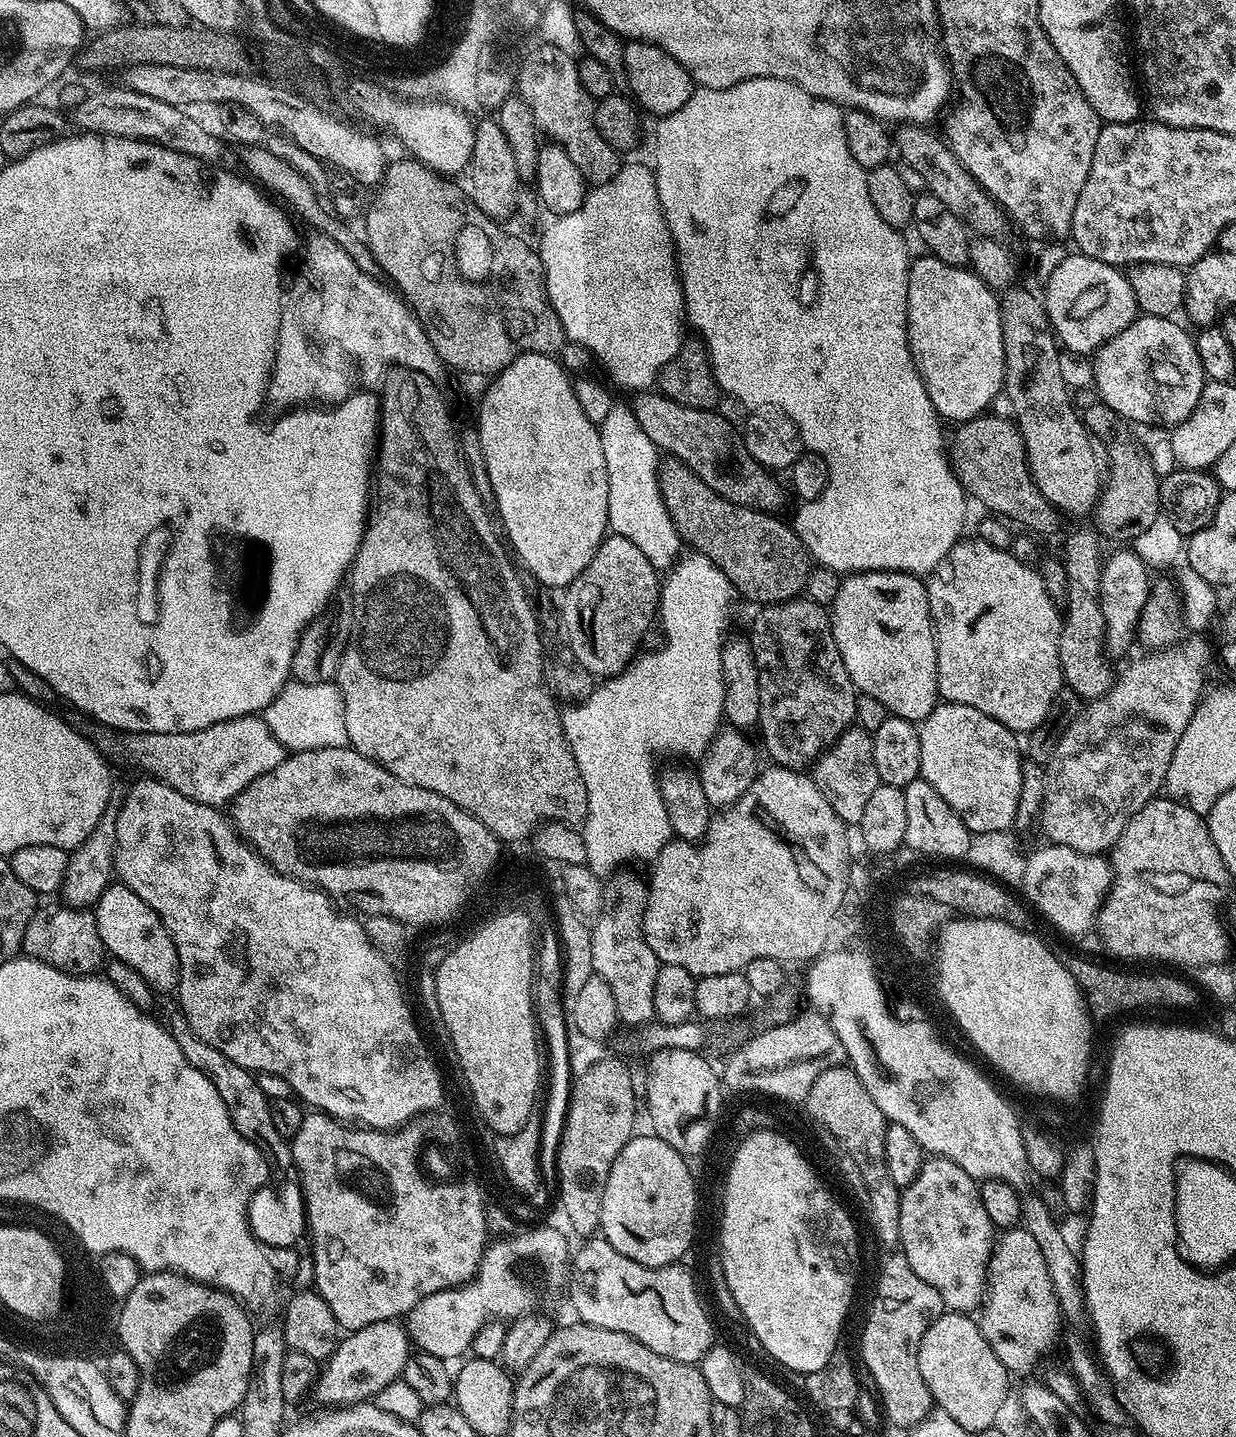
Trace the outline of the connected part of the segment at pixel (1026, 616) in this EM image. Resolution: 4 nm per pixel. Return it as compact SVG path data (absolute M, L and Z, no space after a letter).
M961 538L955 541L949 547L946 558L942 558L942 562L938 562L938 566L932 569L926 580L932 628L936 632L936 691L941 701L962 706L974 706L974 710L982 710L982 714L1002 722L1002 726L1006 726L1011 732L1027 734L1047 720L1050 706L1064 684L1064 676L1060 673L1060 655L1058 654L1062 616L1058 610L1056 613L1057 603L1047 594L1043 579L1033 565L1018 562L1009 550L998 550L994 546L990 546L990 542L982 542L978 538L971 539Z

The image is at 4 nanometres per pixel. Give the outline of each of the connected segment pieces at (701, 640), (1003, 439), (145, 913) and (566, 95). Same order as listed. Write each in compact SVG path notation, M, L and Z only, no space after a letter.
M699 554L688 555L685 555L679 562L673 564L662 580L658 624L659 627L664 627L664 645L657 652L650 653L649 656L644 656L645 654L637 655L636 659L623 672L619 672L617 676L607 677L603 682L597 683L593 687L590 698L586 698L578 705L565 707L562 712L566 742L574 754L574 762L578 762L578 770L582 774L582 782L586 782L588 812L582 817L582 824L584 824L582 835L586 844L586 865L594 875L601 878L607 877L613 869L623 865L620 864L623 860L634 858L636 860L648 860L647 862L655 861L657 854L667 846L669 840L673 839L674 833L670 826L670 818L666 814L666 806L660 797L658 774L652 766L652 752L696 752L696 754L702 754L708 749L709 744L711 744L713 737L716 736L722 724L724 714L724 679L720 673L720 654L722 651L720 635L724 632L724 611L728 608L728 599L734 596L734 589L732 583L722 574L722 570L718 570L712 565L710 558Z
M981 414L973 420L963 421L957 427L960 429L953 434L952 440L950 436L952 473L964 487L965 493L971 499L973 496L978 503L985 504L989 513L995 514L1013 525L1021 524L1024 527L1021 529L1027 530L1037 537L1054 535L1060 528L1062 513L1044 497L1042 490L1038 490L1038 486L1032 481L1032 471L1028 469L1028 454L1024 451L1024 439L1020 437L1020 429L1011 419L1003 420L1000 416L988 415Z
M112 882L95 903L94 911L98 934L109 957L121 960L131 970L136 970L157 993L177 991L180 963L176 947L153 908L146 906L146 902L142 902L142 898L138 898L138 894L134 894L134 890L130 890L125 884Z
M543 43L525 64L523 76L514 88L519 98L529 107L539 131L545 137L548 135L547 139L551 143L566 150L574 166L582 170L585 181L595 186L610 182L610 178L614 178L614 174L620 169L622 160L594 126L596 101L582 86L576 65L573 53L558 45Z

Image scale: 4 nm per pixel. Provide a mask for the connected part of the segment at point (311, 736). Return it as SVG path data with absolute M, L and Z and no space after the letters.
M289 682L285 684L284 689L274 698L274 702L270 702L270 706L264 709L262 718L266 722L266 726L270 726L270 734L274 734L274 738L278 738L278 742L282 742L282 746L292 752L305 752L319 748L342 748L348 744L344 695L340 693L339 687L332 682L327 684Z

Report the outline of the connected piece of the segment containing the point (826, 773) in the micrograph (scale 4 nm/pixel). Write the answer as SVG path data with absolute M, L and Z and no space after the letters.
M849 726L830 747L816 757L810 768L810 775L816 781L818 790L830 802L834 814L844 820L845 825L859 825L866 801L880 785L878 770L874 766L872 733L859 726Z

